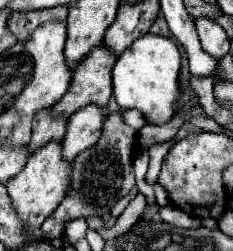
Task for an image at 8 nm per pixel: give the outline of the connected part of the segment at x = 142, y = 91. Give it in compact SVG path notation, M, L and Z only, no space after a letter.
M146 34L138 38L118 56L118 62L112 70L114 98L118 106L140 110L148 124L164 124L172 120L178 112L178 102L182 98L180 68L182 56L178 46L170 38L156 34Z

